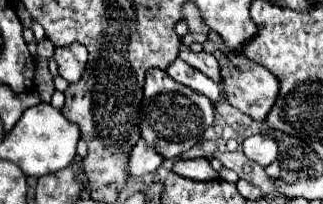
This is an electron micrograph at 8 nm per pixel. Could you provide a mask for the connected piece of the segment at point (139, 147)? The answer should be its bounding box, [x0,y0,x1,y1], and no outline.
[129,141,163,177]

